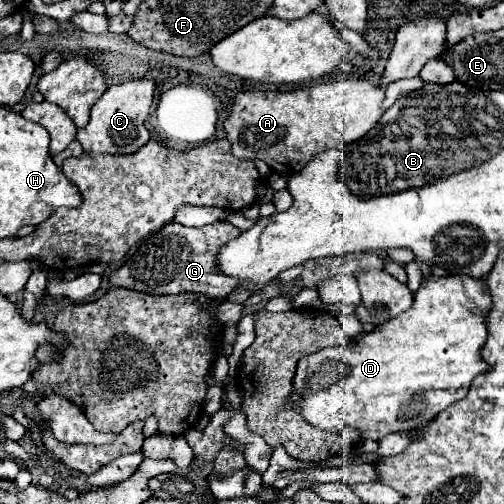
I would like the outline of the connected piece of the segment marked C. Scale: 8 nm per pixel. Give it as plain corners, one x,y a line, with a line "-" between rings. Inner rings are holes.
129,80
123,84
115,84
107,88
107,92
93,104
91,120
85,128
77,130
77,140
83,144
89,156
95,154
131,154
137,152
149,140
149,130
145,122
149,118
149,110
153,104
157,82
155,80

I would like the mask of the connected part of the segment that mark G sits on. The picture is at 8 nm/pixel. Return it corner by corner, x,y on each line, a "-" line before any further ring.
227,220
201,228
187,228
177,222
171,222
163,230
143,240
139,244
139,250
109,276
109,284
153,296
201,292
211,300
225,300
227,294
231,294
239,286
239,280
221,272
217,264
217,252
239,234
241,230
229,224

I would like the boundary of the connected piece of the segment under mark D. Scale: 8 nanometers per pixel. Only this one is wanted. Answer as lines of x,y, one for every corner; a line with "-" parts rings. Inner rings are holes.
471,276
423,280
419,292
415,292
413,306
395,320
381,324
375,332
363,332
347,346
325,348
301,358
293,378
295,406
317,428
337,432
341,426
353,426
361,432
363,440
379,440
433,420
449,404
467,396
475,376
489,372
489,364
481,360
481,348
487,340
485,316
489,308
491,296
485,292
485,280
473,280

